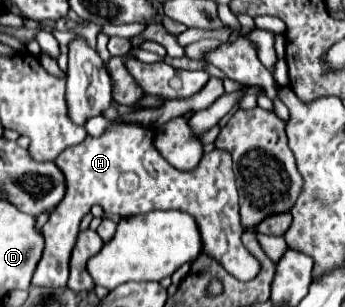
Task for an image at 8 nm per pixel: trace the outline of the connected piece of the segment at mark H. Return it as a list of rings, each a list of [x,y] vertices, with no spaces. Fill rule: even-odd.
[[[115,119],[103,135],[91,137],[85,141],[67,147],[57,159],[55,165],[65,175],[65,197],[51,211],[49,221],[41,227],[45,239],[43,255],[33,273],[33,285],[39,287],[65,287],[69,277],[69,255],[79,233],[79,221],[91,211],[93,205],[101,205],[107,215],[131,217],[139,213],[149,213],[155,209],[167,211],[187,211],[201,233],[201,243],[205,255],[221,263],[233,277],[241,281],[253,279],[257,273],[257,261],[241,243],[245,227],[239,215],[239,193],[235,185],[235,173],[229,151],[213,149],[203,155],[201,163],[193,171],[179,171],[167,163],[167,159],[155,147],[155,131],[151,127],[137,125],[135,121]],[[133,173],[139,177],[137,189],[123,189],[121,175]]]

